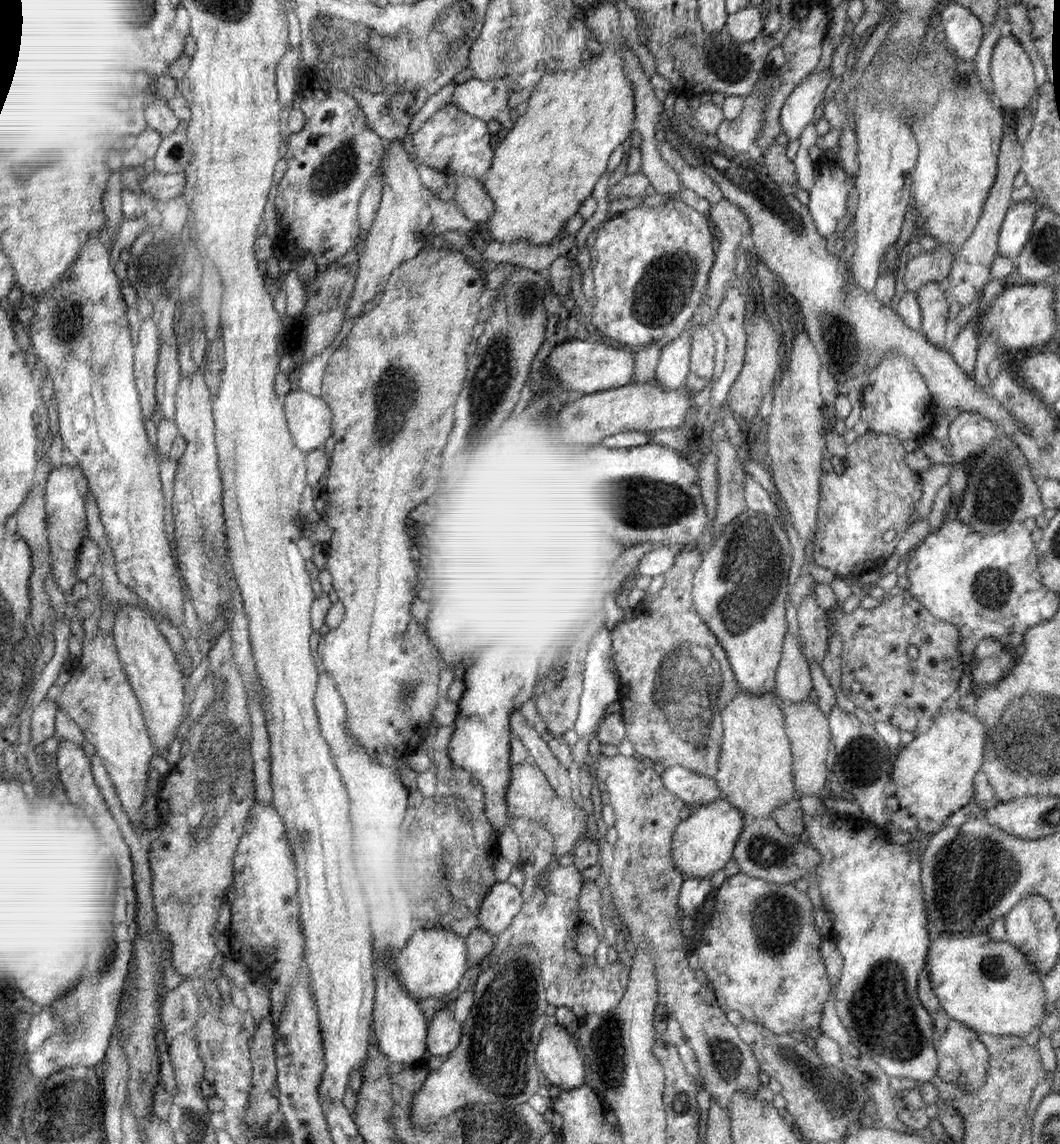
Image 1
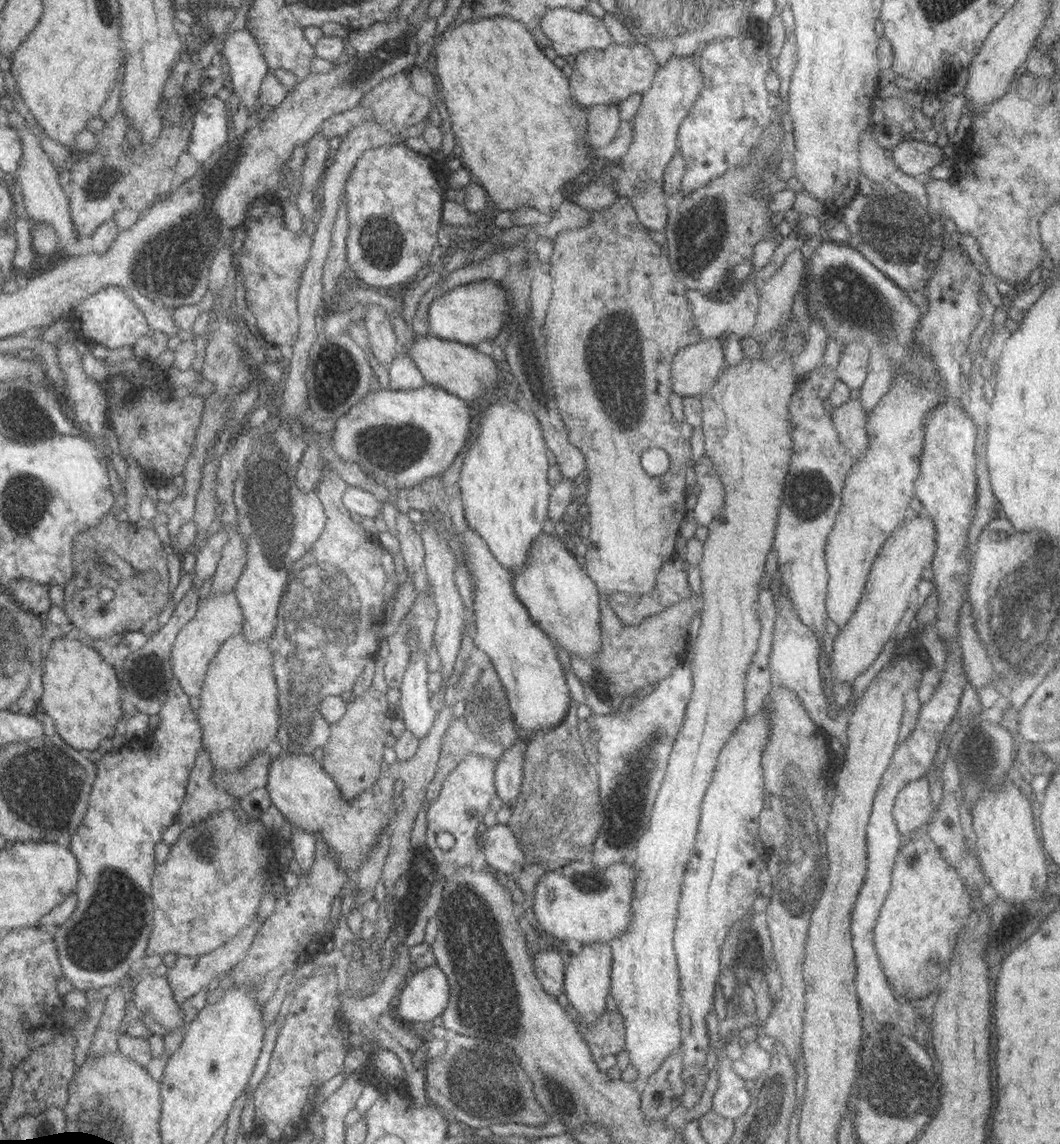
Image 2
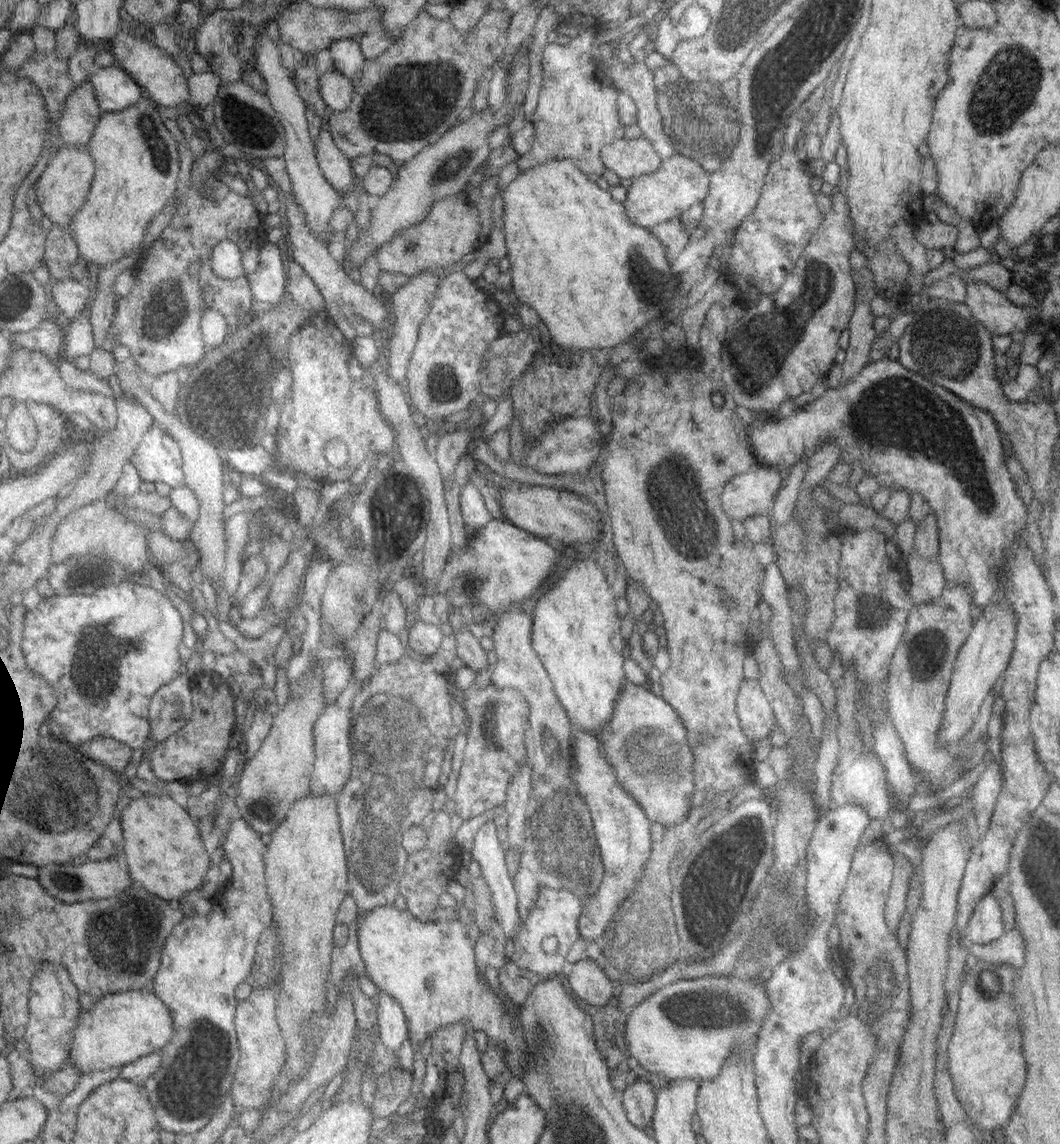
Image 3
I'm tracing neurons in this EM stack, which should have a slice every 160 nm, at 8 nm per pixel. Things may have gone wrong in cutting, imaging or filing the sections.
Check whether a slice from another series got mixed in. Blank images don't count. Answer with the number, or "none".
none

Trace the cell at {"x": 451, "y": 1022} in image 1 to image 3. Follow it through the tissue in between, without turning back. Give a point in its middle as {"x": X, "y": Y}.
{"x": 637, "y": 1100}

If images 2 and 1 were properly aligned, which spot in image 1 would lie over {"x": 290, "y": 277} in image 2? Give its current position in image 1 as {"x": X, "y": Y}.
{"x": 740, "y": 344}

